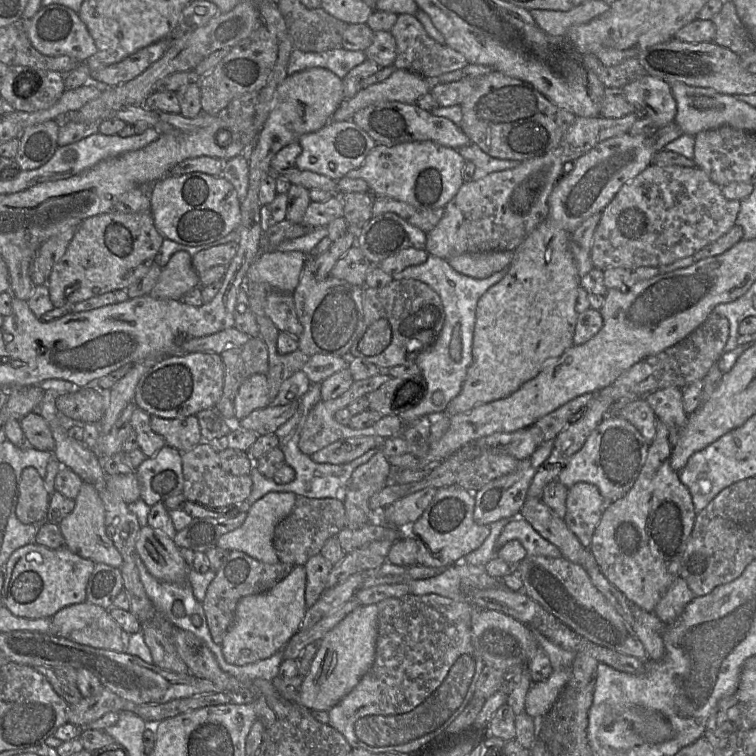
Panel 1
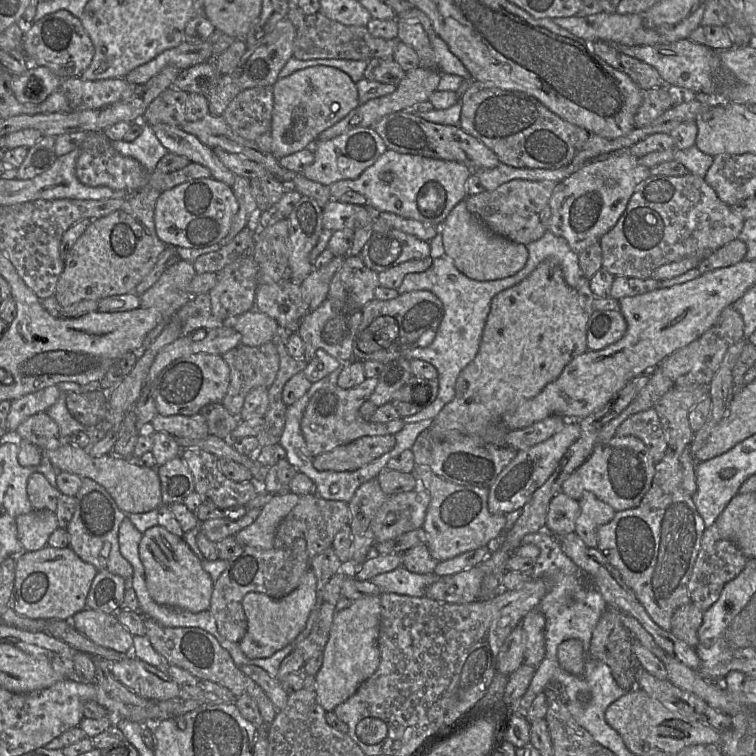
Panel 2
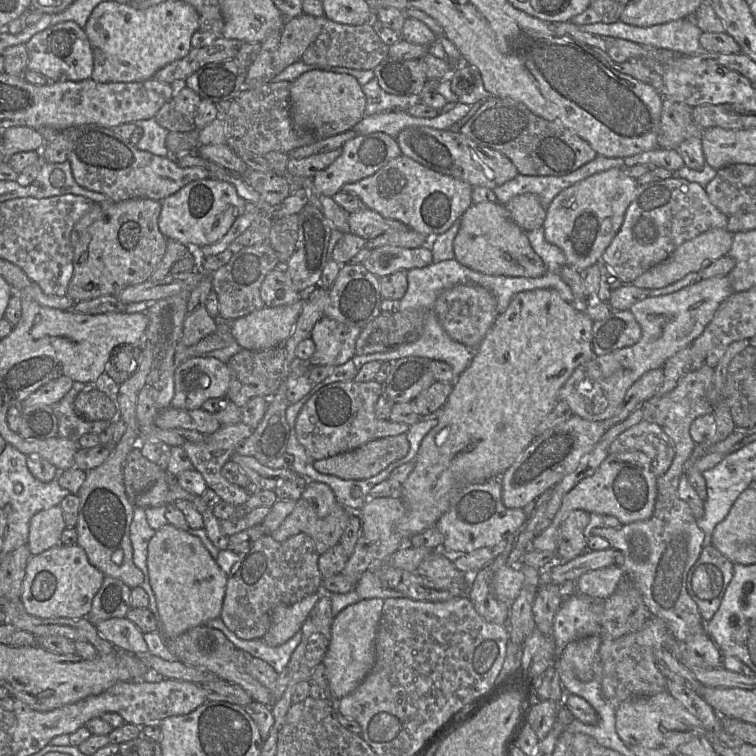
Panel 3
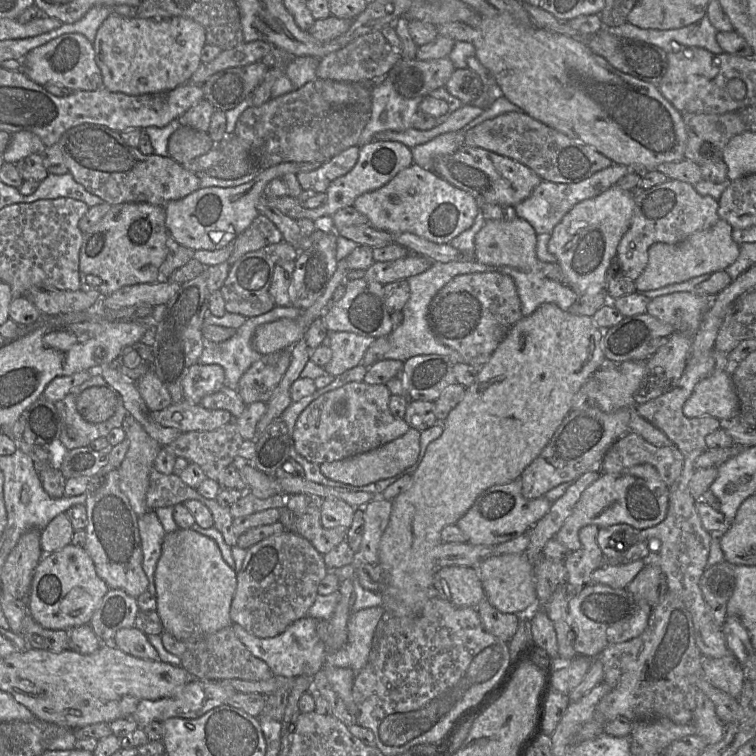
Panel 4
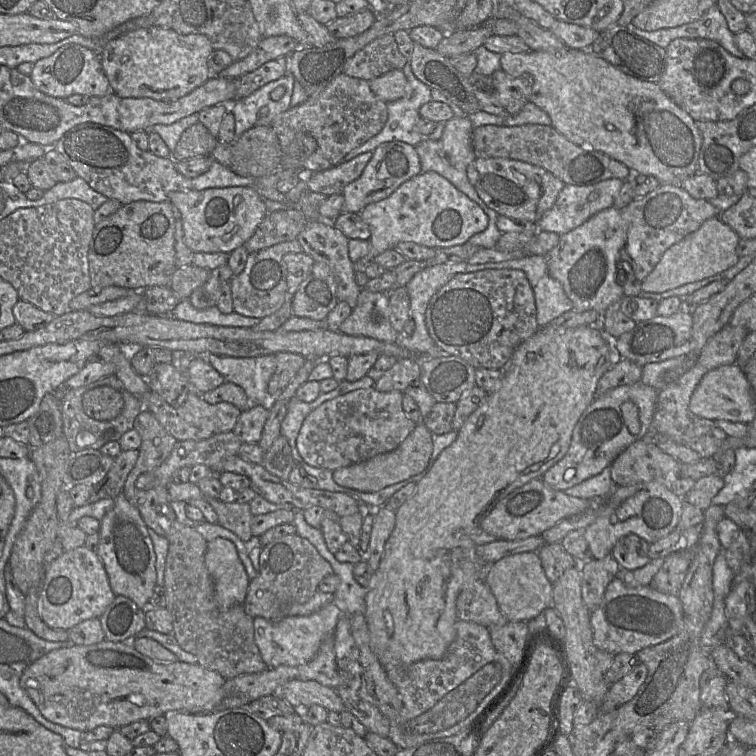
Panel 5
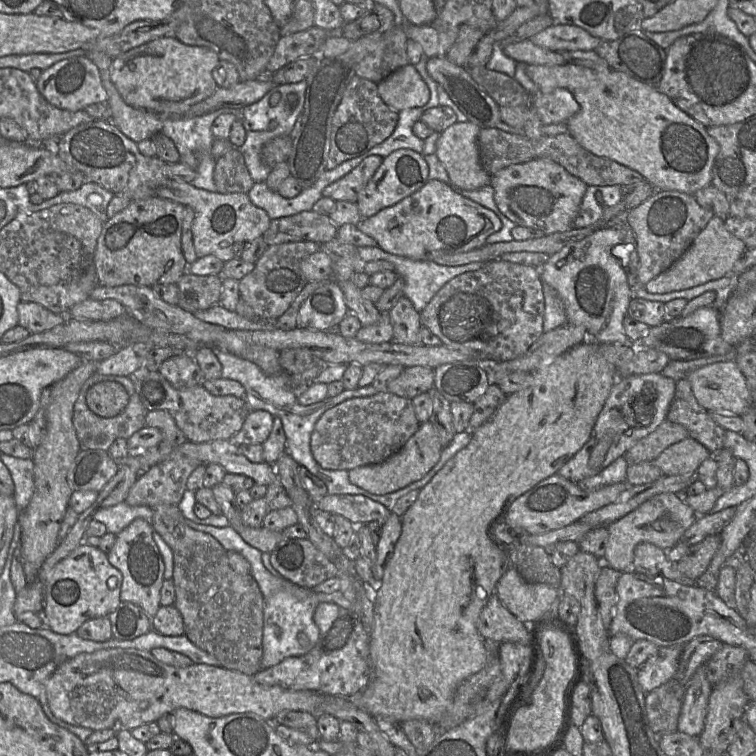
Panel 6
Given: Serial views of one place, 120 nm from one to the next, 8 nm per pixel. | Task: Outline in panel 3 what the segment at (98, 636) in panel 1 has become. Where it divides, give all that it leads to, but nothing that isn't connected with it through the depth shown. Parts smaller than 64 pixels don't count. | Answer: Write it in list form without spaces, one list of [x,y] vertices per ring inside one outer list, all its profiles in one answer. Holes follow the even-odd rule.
[[[111,618],[97,623],[95,628],[117,650],[130,654],[148,652],[144,634],[127,618]]]

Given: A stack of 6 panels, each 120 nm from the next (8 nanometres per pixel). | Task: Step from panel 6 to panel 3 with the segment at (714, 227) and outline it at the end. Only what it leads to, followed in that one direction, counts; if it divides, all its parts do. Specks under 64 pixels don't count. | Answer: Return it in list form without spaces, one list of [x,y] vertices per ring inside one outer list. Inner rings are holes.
[[[723,228],[704,231],[682,243],[668,258],[647,270],[631,283],[639,288],[654,289],[670,285],[690,272],[698,272],[713,260],[727,255],[732,247],[733,233]]]

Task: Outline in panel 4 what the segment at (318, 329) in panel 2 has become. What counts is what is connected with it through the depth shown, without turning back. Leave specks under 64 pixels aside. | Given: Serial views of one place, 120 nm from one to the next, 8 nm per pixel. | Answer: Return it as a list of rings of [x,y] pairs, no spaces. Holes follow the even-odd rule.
[[[327,331],[326,344],[332,351],[331,361],[323,367],[336,377],[361,364],[363,356],[376,338],[364,337],[351,332]]]

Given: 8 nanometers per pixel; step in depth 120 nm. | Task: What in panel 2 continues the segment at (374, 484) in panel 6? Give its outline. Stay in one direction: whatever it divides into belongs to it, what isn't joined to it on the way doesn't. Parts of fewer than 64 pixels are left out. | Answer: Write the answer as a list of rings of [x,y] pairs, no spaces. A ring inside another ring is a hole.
[[[394,435],[364,436],[321,453],[313,458],[312,463],[319,471],[352,472],[391,451],[395,444]]]

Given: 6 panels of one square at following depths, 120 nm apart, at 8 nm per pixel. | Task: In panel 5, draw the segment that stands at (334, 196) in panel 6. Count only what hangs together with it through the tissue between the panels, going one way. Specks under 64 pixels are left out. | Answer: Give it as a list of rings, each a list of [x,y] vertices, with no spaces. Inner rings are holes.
[[[367,152],[349,161],[342,161],[326,170],[306,173],[305,181],[308,191],[324,194],[325,196],[342,194],[349,183],[361,176],[371,157],[372,152]]]

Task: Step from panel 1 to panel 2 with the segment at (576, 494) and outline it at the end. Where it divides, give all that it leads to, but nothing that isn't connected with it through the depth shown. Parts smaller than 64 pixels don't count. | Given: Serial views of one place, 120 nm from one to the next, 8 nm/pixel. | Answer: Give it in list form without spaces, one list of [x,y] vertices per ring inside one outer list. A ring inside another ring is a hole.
[[[584,491],[578,500],[580,514],[576,519],[575,533],[584,543],[597,548],[597,530],[601,525],[609,523],[616,511],[607,503],[603,502],[596,495],[589,491]]]

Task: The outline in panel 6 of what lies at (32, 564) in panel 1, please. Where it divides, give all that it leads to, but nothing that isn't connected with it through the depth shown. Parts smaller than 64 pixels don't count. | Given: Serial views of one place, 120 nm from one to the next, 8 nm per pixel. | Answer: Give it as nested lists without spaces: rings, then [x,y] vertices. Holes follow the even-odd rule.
[[[81,542],[69,555],[54,566],[48,577],[42,612],[45,626],[57,634],[72,634],[85,621],[110,614],[121,602],[120,590],[122,580],[121,572],[111,565],[103,551],[95,546]]]

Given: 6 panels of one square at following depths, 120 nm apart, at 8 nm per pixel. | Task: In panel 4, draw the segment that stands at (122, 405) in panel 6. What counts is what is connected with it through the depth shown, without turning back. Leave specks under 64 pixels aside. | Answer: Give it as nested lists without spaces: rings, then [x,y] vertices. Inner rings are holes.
[[[102,386],[87,388],[77,397],[76,408],[85,421],[92,424],[103,423],[118,408],[117,391]]]

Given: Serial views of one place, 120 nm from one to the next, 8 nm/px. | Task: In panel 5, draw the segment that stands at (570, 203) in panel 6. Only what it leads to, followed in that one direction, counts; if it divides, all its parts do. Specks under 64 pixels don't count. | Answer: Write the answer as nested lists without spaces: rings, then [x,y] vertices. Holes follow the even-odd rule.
[[[476,157],[465,171],[469,182],[489,208],[499,215],[533,223],[554,205],[565,185],[542,167],[508,158]]]

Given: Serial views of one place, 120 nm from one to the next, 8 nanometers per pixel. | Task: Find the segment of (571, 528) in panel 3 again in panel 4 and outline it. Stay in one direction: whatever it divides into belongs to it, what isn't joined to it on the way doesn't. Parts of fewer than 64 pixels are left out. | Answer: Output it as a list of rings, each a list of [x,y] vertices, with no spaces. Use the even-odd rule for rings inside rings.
[[[596,525],[584,526],[579,531],[581,546],[570,552],[563,561],[567,569],[567,582],[572,592],[591,583],[591,574],[604,563],[604,555],[597,544],[599,528]]]

